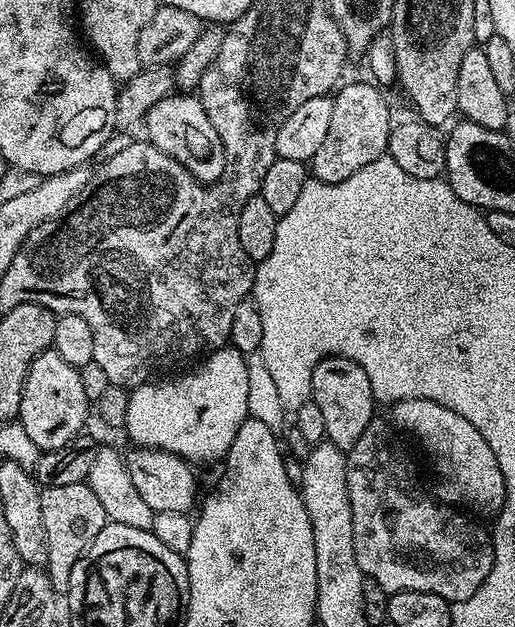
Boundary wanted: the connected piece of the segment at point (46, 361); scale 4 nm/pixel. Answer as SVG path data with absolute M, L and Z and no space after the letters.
M55 350L37 356L30 366L28 377L22 390L22 402L18 422L30 434L34 446L49 452L64 448L77 439L90 416L90 402L82 390L80 369L70 366Z

